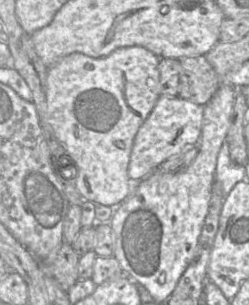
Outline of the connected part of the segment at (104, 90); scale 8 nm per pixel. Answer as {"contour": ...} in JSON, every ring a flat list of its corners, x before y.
{"contour":[[129,46,100,58,72,53,49,67,46,83,48,124,55,139,77,166,75,186,84,200,117,208,135,191,139,182,129,178,128,167,135,137,161,96,159,61,160,58,145,47]]}

